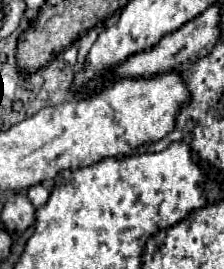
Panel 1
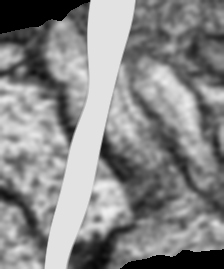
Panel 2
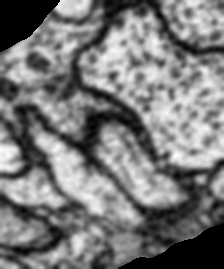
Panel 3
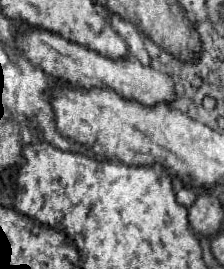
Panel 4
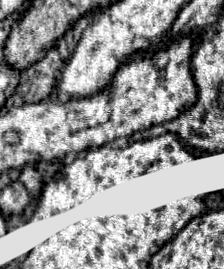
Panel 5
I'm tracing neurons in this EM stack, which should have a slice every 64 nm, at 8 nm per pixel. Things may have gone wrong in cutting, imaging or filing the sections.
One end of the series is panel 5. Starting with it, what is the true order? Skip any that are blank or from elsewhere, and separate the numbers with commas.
5, 1, 4, 2, 3

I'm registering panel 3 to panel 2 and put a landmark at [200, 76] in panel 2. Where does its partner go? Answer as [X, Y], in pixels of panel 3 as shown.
[57, 210]

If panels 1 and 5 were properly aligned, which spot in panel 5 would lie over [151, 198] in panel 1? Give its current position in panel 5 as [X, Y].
[156, 215]

